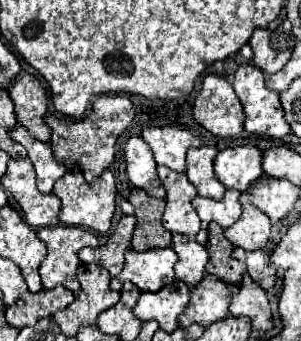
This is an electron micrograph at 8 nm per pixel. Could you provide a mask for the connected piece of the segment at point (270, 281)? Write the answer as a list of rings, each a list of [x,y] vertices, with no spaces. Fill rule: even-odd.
[[[234,248],[232,256],[236,260],[242,260],[246,264],[246,270],[250,274],[250,278],[264,290],[270,290],[276,282],[276,268],[268,264],[264,250],[242,250],[242,248]]]

